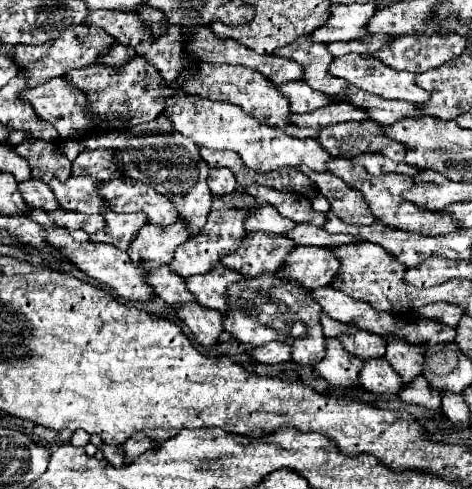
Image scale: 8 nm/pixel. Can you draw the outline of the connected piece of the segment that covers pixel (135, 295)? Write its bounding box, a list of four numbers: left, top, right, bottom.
[27,209,155,303]

